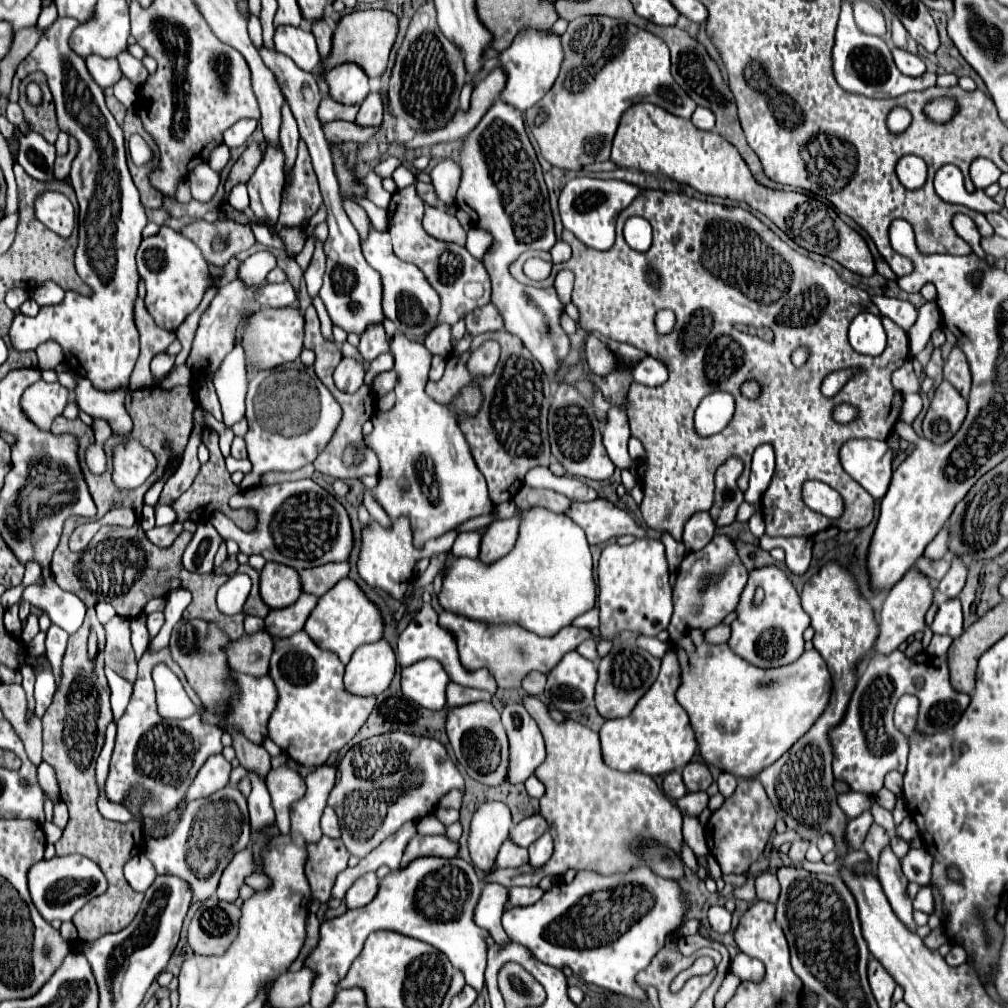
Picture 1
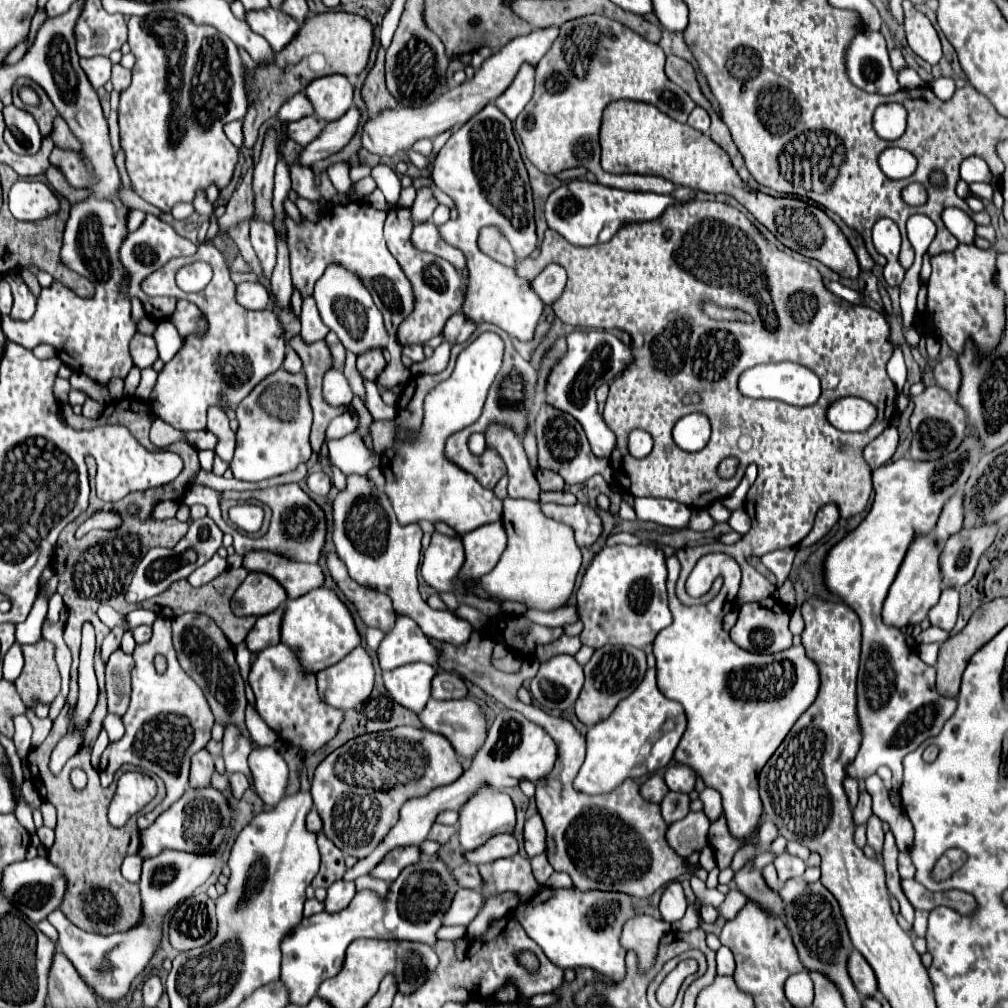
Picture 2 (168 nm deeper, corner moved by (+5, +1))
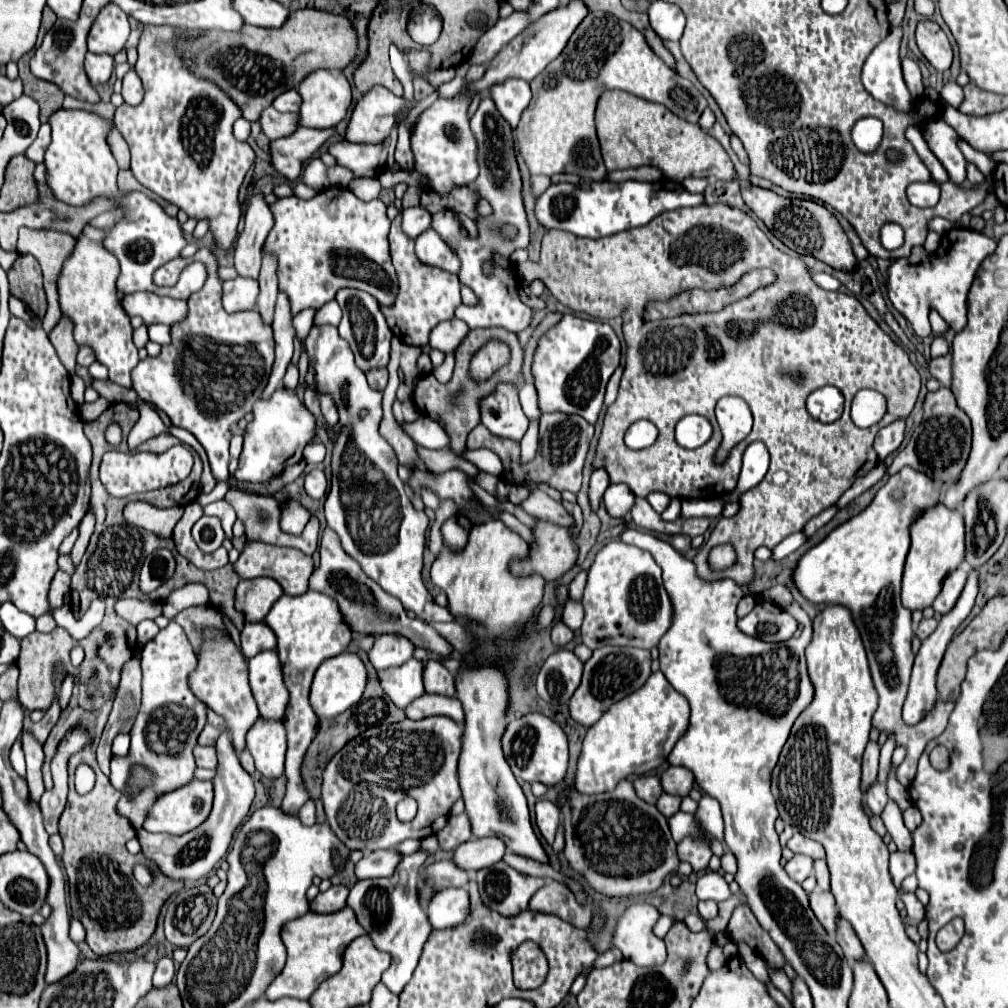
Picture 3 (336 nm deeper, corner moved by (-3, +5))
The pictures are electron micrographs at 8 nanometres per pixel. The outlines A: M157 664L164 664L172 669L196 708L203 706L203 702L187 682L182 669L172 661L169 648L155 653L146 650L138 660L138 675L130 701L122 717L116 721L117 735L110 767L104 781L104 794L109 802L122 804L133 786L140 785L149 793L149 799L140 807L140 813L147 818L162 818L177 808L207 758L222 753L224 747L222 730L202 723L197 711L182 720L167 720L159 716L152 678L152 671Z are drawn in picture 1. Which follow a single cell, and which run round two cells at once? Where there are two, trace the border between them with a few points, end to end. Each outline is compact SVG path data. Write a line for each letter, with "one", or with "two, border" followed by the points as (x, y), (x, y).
A: one

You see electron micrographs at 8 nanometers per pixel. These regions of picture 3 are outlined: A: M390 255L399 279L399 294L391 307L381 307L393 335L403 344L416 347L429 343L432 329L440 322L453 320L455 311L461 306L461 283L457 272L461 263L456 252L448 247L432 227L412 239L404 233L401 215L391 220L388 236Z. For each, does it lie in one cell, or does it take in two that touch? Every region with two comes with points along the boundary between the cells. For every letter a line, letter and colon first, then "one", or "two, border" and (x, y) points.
A: two, border (415, 239), (415, 255), (424, 264), (438, 265), (442, 269), (456, 273)

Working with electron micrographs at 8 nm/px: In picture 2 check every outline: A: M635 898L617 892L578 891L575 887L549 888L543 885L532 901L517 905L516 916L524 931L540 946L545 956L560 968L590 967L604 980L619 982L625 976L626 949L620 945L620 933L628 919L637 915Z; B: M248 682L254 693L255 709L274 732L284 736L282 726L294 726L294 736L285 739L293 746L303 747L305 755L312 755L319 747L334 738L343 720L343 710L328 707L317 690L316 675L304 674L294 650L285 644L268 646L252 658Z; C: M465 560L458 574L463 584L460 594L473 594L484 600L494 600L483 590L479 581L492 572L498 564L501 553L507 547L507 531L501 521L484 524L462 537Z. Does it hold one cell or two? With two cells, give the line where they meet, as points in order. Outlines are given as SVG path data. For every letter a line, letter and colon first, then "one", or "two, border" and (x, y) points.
A: one
B: one
C: one

